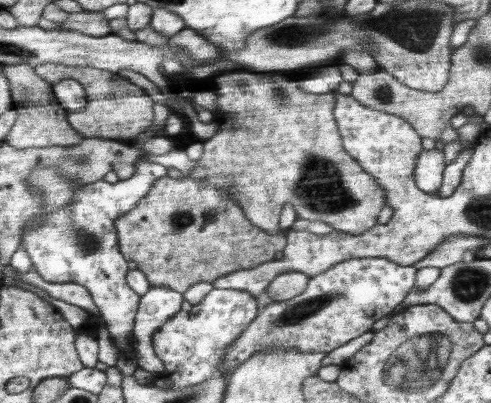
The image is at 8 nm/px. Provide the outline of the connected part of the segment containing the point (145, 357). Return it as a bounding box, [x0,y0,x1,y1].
[132,286,186,375]

